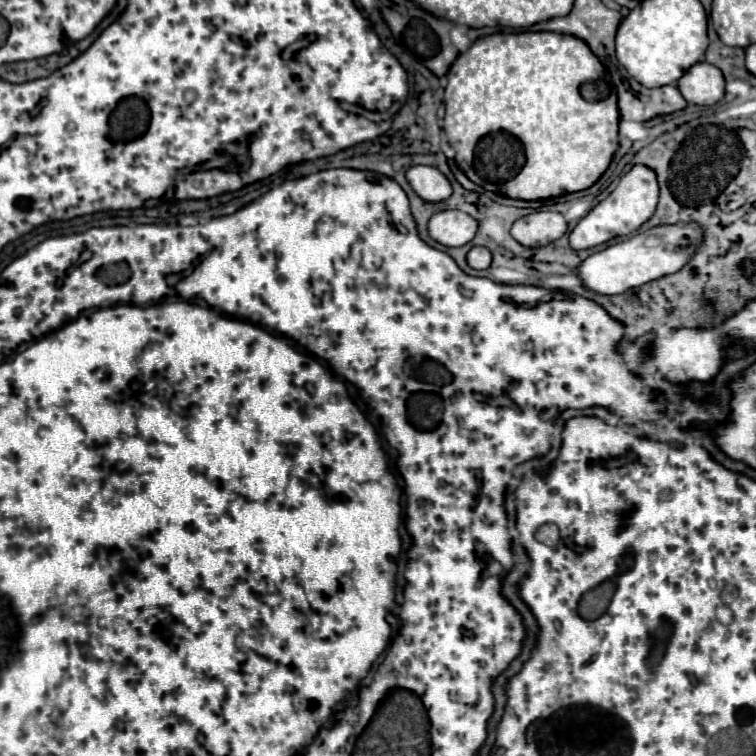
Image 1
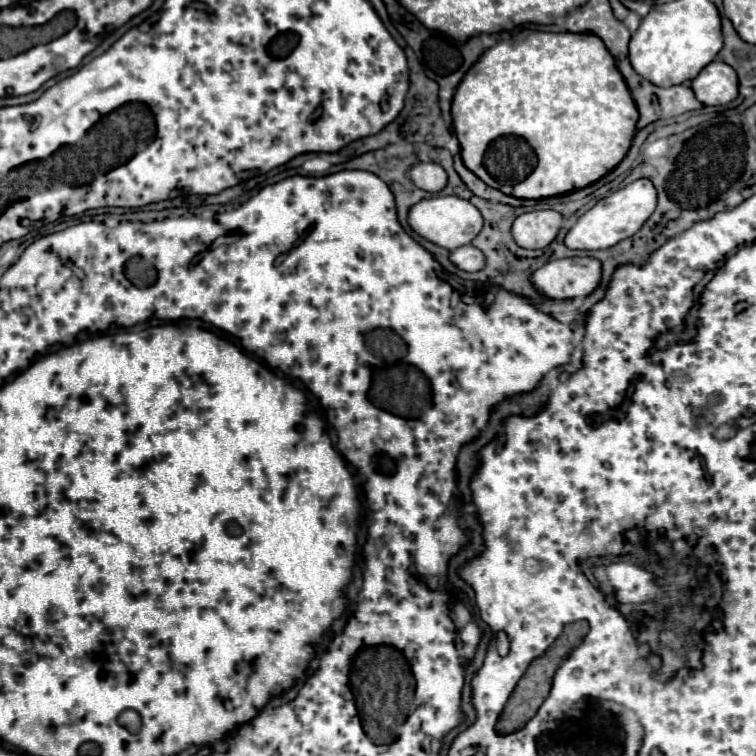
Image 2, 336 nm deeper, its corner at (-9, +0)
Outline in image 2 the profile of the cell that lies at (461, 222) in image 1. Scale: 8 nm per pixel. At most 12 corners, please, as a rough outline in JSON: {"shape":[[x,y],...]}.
{"shape":[[455,195],[421,199],[407,221],[443,249],[469,245],[481,213]]}

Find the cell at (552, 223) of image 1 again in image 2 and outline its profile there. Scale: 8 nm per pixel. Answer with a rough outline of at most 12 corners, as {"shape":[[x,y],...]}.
{"shape":[[531,211],[513,221],[523,249],[545,249],[559,233],[557,211]]}

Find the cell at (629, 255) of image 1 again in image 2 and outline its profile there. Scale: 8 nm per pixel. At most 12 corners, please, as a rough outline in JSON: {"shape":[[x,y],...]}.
{"shape":[[593,257],[555,259],[529,277],[547,299],[589,295],[601,281]]}

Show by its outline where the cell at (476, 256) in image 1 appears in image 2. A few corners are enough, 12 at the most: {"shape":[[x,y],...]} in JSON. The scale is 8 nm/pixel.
{"shape":[[473,245],[449,251],[449,261],[461,271],[481,271],[483,253]]}

